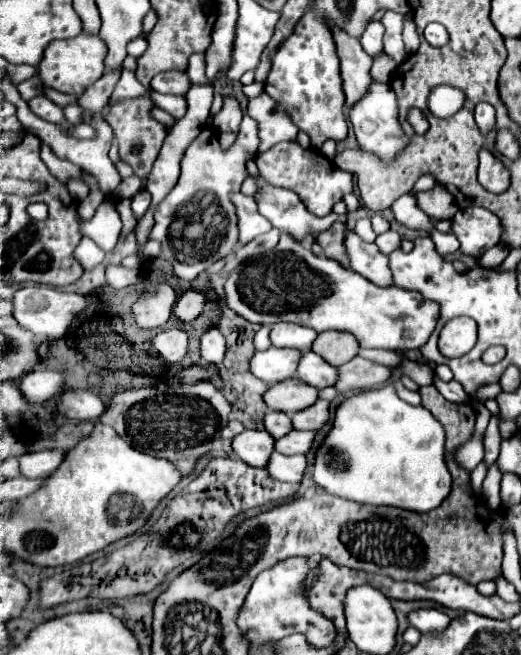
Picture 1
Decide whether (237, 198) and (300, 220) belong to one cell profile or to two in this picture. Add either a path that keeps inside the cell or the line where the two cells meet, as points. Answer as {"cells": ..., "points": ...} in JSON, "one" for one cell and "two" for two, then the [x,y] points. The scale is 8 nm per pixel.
{"cells":"two","points":[[254,198],[258,206],[258,211],[266,219],[268,219],[268,221],[272,224],[273,228]]}

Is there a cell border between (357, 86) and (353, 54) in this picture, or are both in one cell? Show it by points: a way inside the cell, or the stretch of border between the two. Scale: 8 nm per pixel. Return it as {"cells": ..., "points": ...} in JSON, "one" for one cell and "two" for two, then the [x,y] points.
{"cells":"one","points":[[360,68]]}

